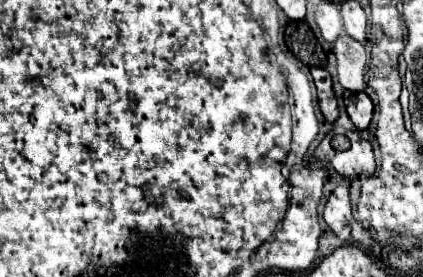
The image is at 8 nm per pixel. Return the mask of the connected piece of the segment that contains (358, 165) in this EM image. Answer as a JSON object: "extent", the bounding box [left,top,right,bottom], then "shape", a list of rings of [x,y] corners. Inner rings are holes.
{"extent":[315,128,375,176],"shape":[[[333,128],[323,142],[315,150],[315,158],[327,160],[341,176],[355,176],[355,174],[371,174],[375,170],[375,158],[373,158],[373,148],[367,140],[359,136],[359,132],[351,132],[345,128]],[[337,134],[345,134],[351,142],[349,150],[335,150],[331,146],[331,140]]]}

